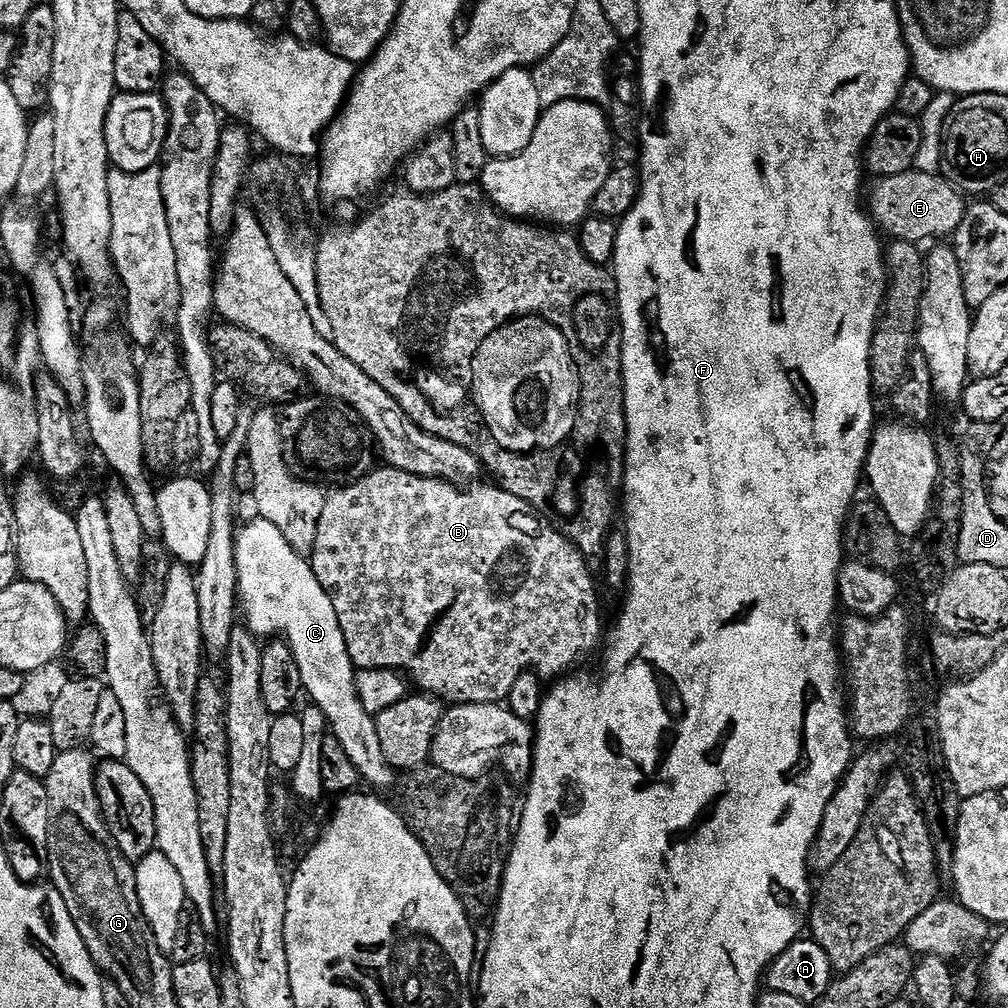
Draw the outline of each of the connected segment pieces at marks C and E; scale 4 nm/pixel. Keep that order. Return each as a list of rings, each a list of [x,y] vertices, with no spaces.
[[[259,518],[247,521],[236,534],[236,569],[238,570],[238,604],[242,616],[248,619],[253,633],[260,638],[272,638],[279,634],[284,637],[293,650],[303,680],[303,691],[312,695],[315,707],[322,710],[328,720],[331,735],[342,742],[342,750],[346,750],[350,761],[360,772],[361,781],[369,780],[380,788],[388,788],[398,776],[397,769],[386,758],[382,750],[382,742],[378,740],[378,726],[375,715],[367,712],[359,698],[357,684],[357,667],[352,663],[350,650],[346,646],[346,638],[342,634],[342,626],[338,622],[338,614],[334,610],[332,596],[318,582],[316,572],[311,563],[288,541],[274,526],[274,522]]]
[[[911,170],[893,176],[881,176],[876,182],[868,196],[867,207],[875,227],[880,230],[885,228],[892,240],[905,240],[920,246],[923,240],[948,238],[959,230],[966,211],[965,197],[943,175]]]

